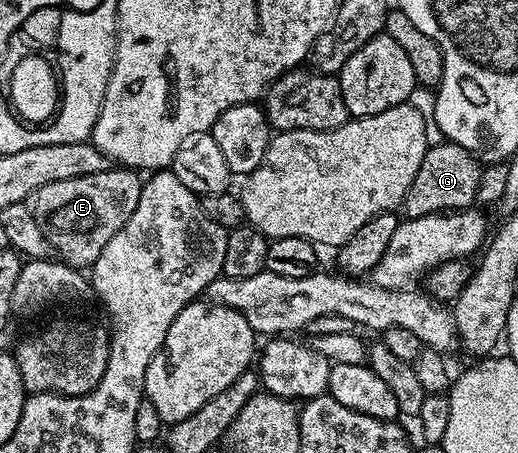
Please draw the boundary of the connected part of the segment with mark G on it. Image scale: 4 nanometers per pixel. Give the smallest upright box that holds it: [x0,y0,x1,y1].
[401,142,483,217]

